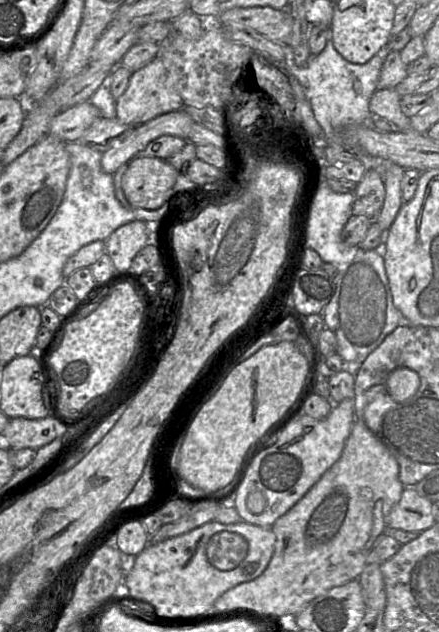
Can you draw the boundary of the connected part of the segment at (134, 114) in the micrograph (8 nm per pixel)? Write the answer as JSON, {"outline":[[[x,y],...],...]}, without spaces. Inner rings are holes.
{"outline":[[[155,57],[132,73],[126,90],[116,100],[116,118],[129,126],[138,126],[159,115],[182,108],[183,100],[178,92],[175,72],[169,71],[164,62]]]}

